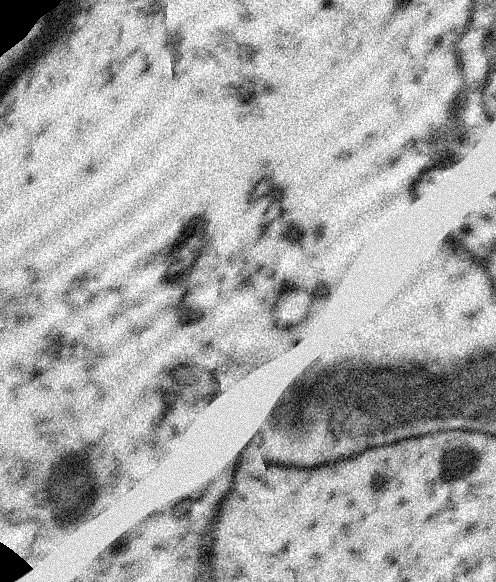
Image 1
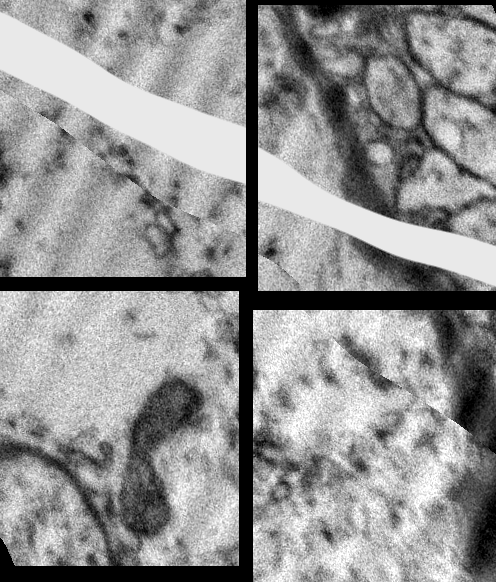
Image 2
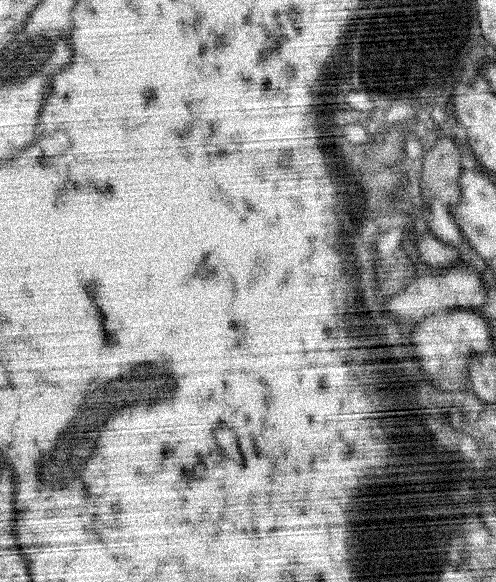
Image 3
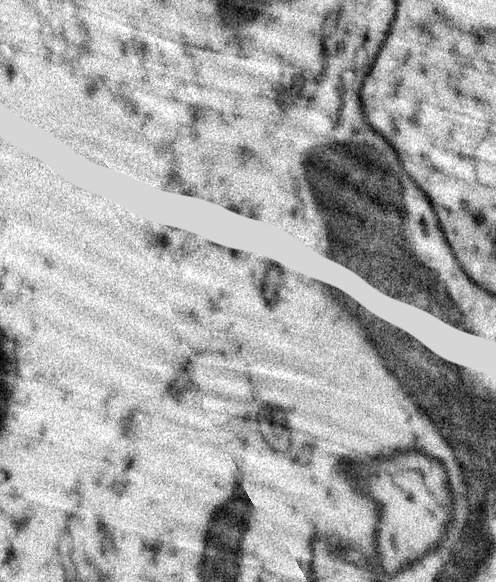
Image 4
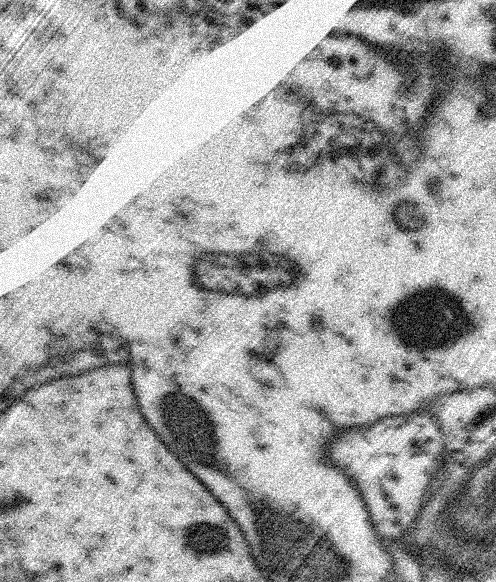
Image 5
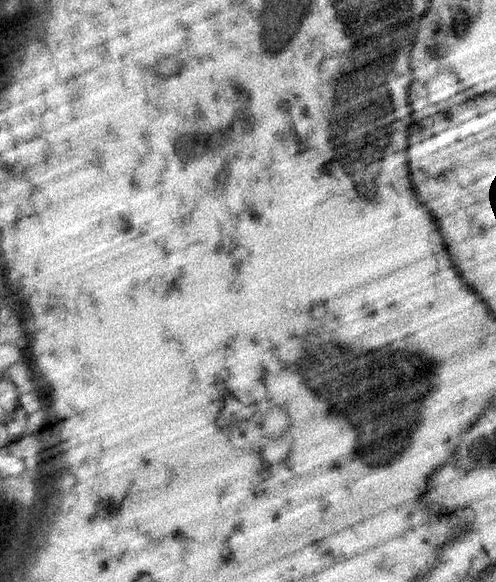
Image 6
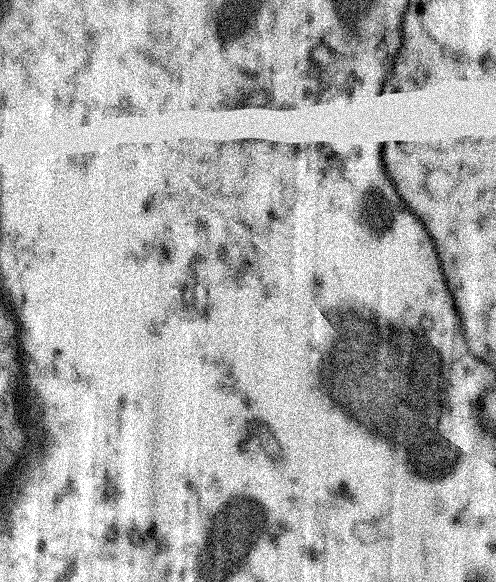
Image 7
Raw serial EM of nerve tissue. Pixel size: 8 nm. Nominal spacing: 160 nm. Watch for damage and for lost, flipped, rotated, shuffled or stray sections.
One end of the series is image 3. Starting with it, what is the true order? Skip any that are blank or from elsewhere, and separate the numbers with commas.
3, 2, 6, 7, 4, 1, 5

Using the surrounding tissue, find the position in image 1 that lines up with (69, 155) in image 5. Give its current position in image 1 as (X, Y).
(38, 312)

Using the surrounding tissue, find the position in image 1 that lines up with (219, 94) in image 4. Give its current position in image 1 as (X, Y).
(117, 358)

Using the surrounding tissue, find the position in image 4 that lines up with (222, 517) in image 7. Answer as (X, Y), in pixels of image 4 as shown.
(238, 500)

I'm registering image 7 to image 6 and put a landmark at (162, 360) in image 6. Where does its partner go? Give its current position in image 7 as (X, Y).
(192, 363)

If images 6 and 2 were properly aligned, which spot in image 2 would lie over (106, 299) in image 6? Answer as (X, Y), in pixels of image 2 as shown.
(336, 253)

